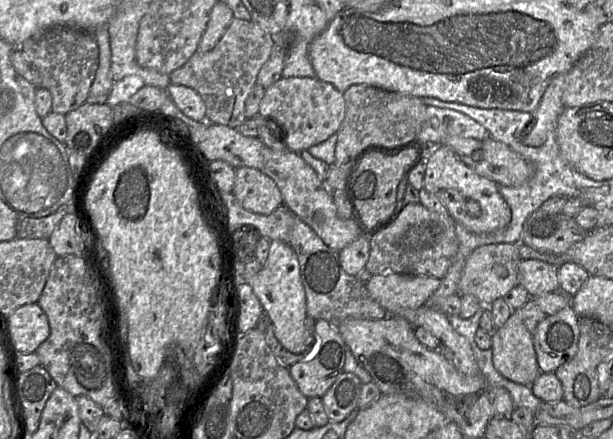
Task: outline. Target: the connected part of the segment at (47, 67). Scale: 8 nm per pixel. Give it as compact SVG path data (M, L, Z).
M54 25L37 32L16 48L20 48L39 73L41 86L50 92L53 112L65 115L87 101L99 63L99 47L91 32Z

